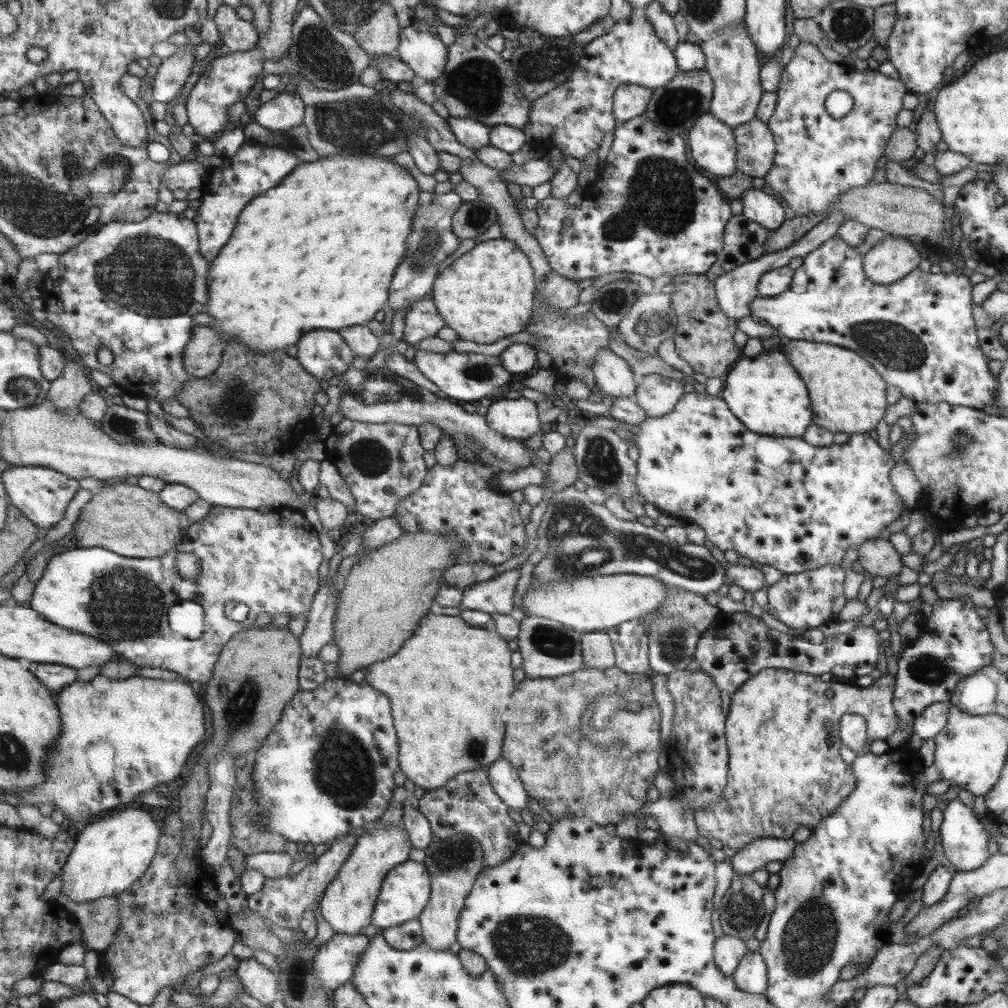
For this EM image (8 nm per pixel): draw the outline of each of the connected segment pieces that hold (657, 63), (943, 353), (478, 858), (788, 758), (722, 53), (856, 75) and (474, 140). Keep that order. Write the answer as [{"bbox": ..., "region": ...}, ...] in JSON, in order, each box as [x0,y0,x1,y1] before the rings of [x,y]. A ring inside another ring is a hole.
[{"bbox":[524,12,679,161],"region":[[[635,12],[629,18],[616,21],[607,34],[598,37],[586,46],[585,54],[581,56],[581,60],[566,83],[560,84],[550,93],[532,101],[530,121],[526,124],[524,133],[531,148],[540,151],[540,158],[547,158],[554,148],[558,148],[567,156],[577,158],[579,161],[585,160],[591,152],[601,148],[605,136],[609,132],[615,132],[620,124],[614,111],[615,93],[620,84],[629,83],[650,89],[659,88],[673,79],[679,70],[673,50],[667,48],[665,42],[659,38],[644,12]]]},{"bbox":[748,237,998,409],"region":[[[836,237],[826,240],[809,255],[802,257],[802,264],[794,270],[790,285],[781,294],[772,297],[760,297],[757,295],[753,300],[750,300],[748,304],[749,315],[755,320],[762,321],[764,324],[774,328],[784,341],[808,340],[851,349],[853,352],[863,356],[878,371],[879,376],[884,381],[887,381],[888,386],[899,389],[902,397],[913,401],[914,404],[947,403],[974,409],[992,406],[998,382],[996,376],[991,376],[989,361],[983,356],[981,349],[978,347],[978,336],[975,336],[975,326],[973,326],[973,320],[971,320],[971,284],[968,281],[968,277],[965,274],[960,275],[941,271],[933,274],[917,268],[894,283],[878,285],[867,278],[863,266],[862,255],[848,245],[846,241]]]},{"bbox":[419,834,485,950],"region":[[[454,834],[446,839],[439,839],[433,849],[426,851],[425,865],[432,879],[430,903],[423,910],[419,920],[422,924],[424,943],[435,949],[448,950],[457,939],[459,917],[465,908],[467,898],[471,896],[475,882],[485,868],[485,851],[483,845],[470,834]]]},{"bbox":[693,668,900,851],"region":[[[781,668],[763,669],[747,679],[730,694],[727,708],[726,737],[727,744],[731,744],[731,784],[726,784],[719,802],[703,806],[693,814],[699,836],[715,838],[722,846],[736,851],[753,839],[791,839],[797,828],[812,829],[826,816],[832,815],[856,787],[854,768],[839,758],[839,718],[843,714],[861,716],[866,722],[869,741],[886,742],[886,738],[896,734],[900,728],[899,716],[893,707],[894,684],[895,677],[888,673],[867,687],[858,687],[840,680],[824,682],[817,675]],[[825,722],[831,722],[831,727],[825,728]]]},{"bbox":[698,23,765,129],"region":[[[737,23],[716,30],[711,40],[705,40],[698,46],[703,53],[704,70],[710,73],[713,80],[713,98],[710,102],[709,113],[717,117],[723,124],[732,129],[755,119],[758,104],[765,93],[759,86],[759,60],[757,49],[750,39],[746,25]]]},{"bbox":[763,41,907,217],"region":[[[801,41],[800,44],[795,46],[792,56],[793,57],[789,60],[789,63],[783,66],[780,71],[780,81],[777,90],[774,92],[777,95],[776,107],[771,113],[769,120],[766,122],[770,131],[774,135],[775,154],[773,166],[767,171],[763,180],[765,181],[765,185],[769,186],[769,188],[776,193],[776,197],[785,202],[786,206],[791,208],[797,217],[800,217],[808,215],[809,213],[823,212],[836,201],[836,198],[839,198],[841,194],[845,194],[847,190],[855,190],[855,188],[865,188],[865,186],[867,186],[867,180],[871,180],[871,176],[873,176],[873,172],[875,172],[875,164],[877,164],[877,160],[881,158],[881,154],[884,154],[886,142],[894,132],[895,116],[897,116],[897,110],[901,110],[901,96],[907,93],[907,90],[906,85],[901,84],[897,76],[892,79],[891,77],[885,77],[885,75],[882,75],[875,69],[867,68],[862,72],[855,72],[853,67],[849,68],[849,66],[843,66],[843,63],[841,63],[841,66],[839,66],[839,63],[831,64],[831,61],[827,62],[827,60],[821,58],[821,53],[815,46],[813,46],[813,44],[804,41]],[[835,90],[847,92],[852,98],[851,110],[849,110],[845,116],[838,119],[827,114],[824,105],[827,95]]]},{"bbox":[447,117,491,149],"region":[[[467,117],[447,118],[450,129],[457,140],[469,149],[480,149],[490,144],[491,128],[486,124]]]}]

